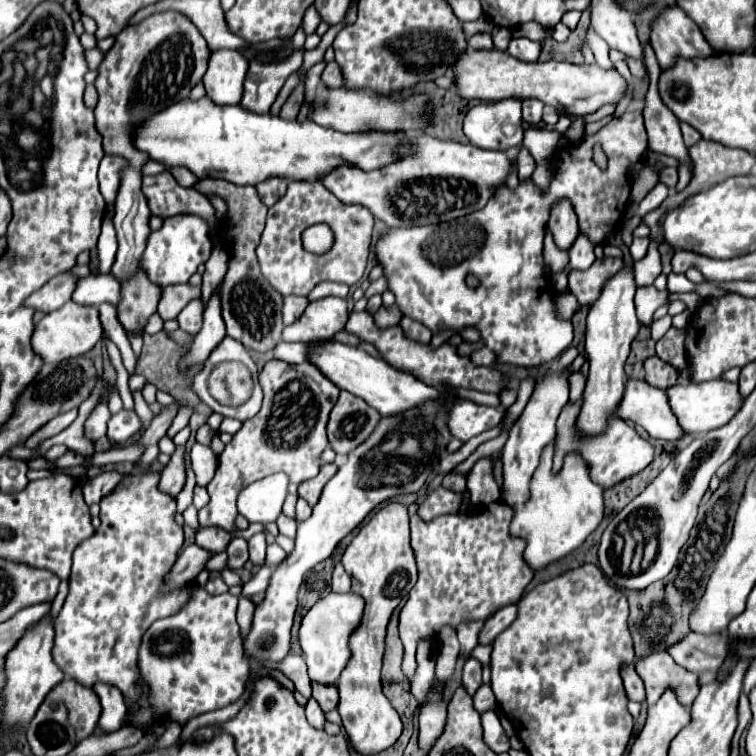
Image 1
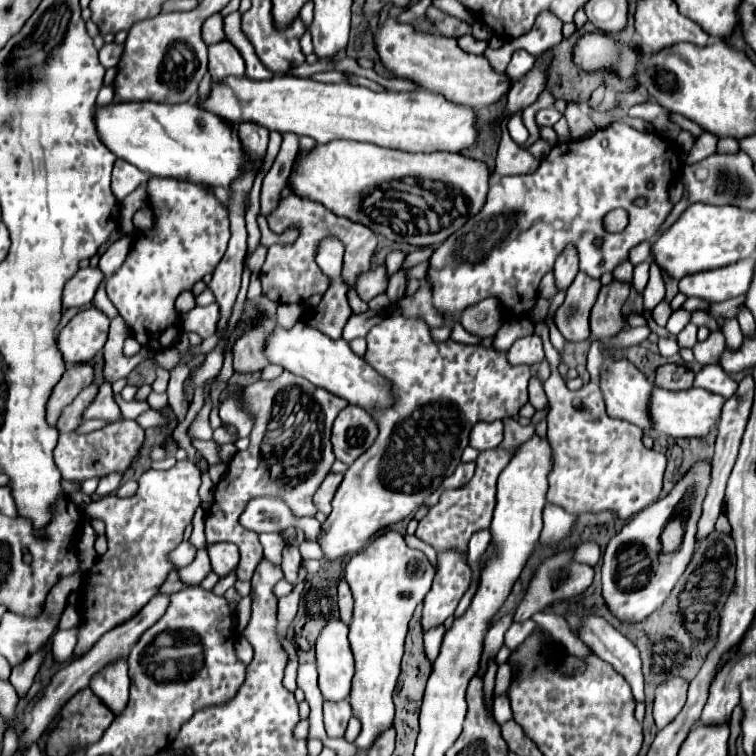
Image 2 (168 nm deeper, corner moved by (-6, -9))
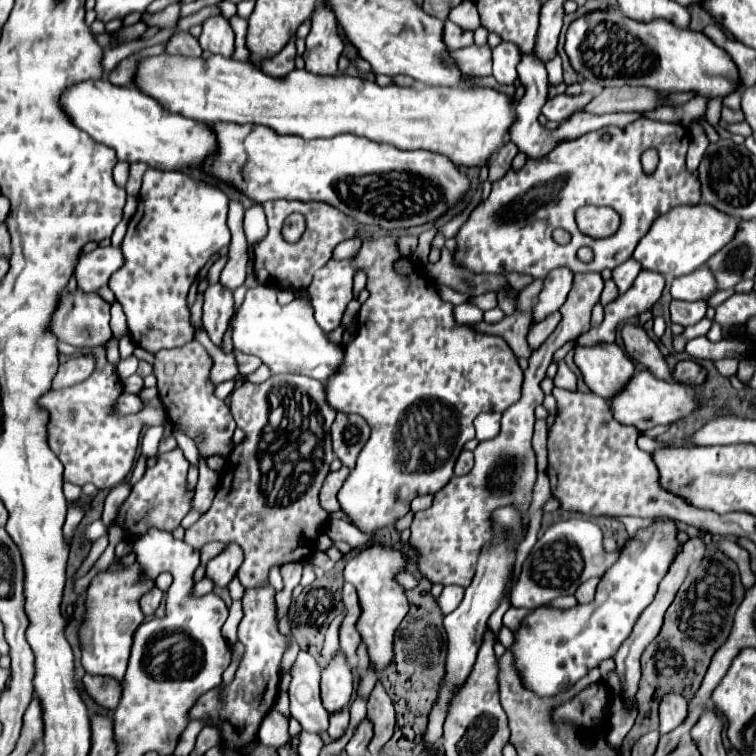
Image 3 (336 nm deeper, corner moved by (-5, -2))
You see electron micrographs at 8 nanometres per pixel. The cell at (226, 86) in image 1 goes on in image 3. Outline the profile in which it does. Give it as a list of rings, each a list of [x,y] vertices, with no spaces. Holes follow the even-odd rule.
[[[222,15],[208,17],[202,23],[202,35],[200,35],[202,49],[210,53],[220,53],[224,57],[232,57],[234,51],[234,31]]]

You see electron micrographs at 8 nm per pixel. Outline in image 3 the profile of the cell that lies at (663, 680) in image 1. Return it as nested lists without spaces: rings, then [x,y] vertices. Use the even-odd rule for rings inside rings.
[[[668,693],[660,703],[660,733],[674,731],[680,723],[684,723],[688,715],[688,703],[678,693]]]

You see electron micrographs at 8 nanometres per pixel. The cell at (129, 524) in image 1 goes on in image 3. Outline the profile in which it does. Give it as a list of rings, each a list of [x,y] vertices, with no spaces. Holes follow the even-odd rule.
[[[176,447],[164,455],[156,457],[156,465],[146,469],[144,477],[132,487],[130,497],[118,511],[116,523],[126,531],[126,539],[138,539],[150,527],[158,527],[162,531],[174,531],[184,515],[190,511],[192,493],[186,489],[186,473],[190,463],[182,455],[182,449]]]

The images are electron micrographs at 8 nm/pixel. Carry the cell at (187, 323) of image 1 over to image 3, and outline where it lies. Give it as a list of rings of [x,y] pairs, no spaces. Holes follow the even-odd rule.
[[[216,283],[210,285],[204,293],[204,329],[210,341],[216,347],[222,347],[224,333],[228,329],[228,321],[234,315],[234,291],[226,289],[224,285]]]

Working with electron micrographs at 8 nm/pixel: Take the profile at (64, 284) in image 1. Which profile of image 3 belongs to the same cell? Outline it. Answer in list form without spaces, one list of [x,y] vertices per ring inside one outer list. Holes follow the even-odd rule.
[[[98,247],[90,253],[86,253],[78,267],[76,267],[76,279],[78,287],[86,293],[98,291],[102,285],[108,283],[110,275],[118,271],[124,265],[124,257],[120,247]]]

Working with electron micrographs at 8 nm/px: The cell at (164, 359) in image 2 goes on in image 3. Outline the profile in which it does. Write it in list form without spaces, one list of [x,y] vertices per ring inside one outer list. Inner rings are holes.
[[[190,341],[184,347],[176,349],[162,349],[154,357],[158,393],[172,429],[186,433],[190,439],[200,437],[200,443],[196,443],[196,447],[204,459],[212,455],[220,455],[226,459],[232,453],[232,435],[236,423],[232,419],[232,413],[228,411],[228,405],[214,395],[216,387],[210,381],[210,369],[212,357],[198,341]]]

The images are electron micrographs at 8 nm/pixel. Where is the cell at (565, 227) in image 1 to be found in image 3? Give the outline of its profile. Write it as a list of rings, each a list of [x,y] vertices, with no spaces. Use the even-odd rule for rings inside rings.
[[[566,267],[554,269],[544,279],[544,289],[538,295],[538,303],[532,309],[532,325],[546,319],[550,313],[558,311],[564,305],[564,299],[568,297],[568,291],[572,287],[572,271]]]

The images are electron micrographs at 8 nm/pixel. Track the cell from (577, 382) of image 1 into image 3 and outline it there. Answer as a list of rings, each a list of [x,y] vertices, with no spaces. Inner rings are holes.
[[[558,361],[558,373],[554,377],[554,385],[568,391],[576,391],[576,375],[568,369],[564,361]]]

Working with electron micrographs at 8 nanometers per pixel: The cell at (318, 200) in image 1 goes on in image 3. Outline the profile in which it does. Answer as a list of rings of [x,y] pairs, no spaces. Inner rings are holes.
[[[278,199],[278,201],[266,201],[262,207],[266,211],[268,233],[262,241],[254,245],[254,273],[258,283],[268,287],[282,287],[282,289],[294,289],[294,291],[308,289],[314,273],[320,267],[324,267],[326,261],[332,257],[334,247],[356,235],[354,221],[328,203],[318,203],[318,201],[304,203],[304,201]],[[292,213],[304,215],[304,221],[306,221],[306,231],[296,243],[288,243],[282,237],[282,225],[286,217]]]

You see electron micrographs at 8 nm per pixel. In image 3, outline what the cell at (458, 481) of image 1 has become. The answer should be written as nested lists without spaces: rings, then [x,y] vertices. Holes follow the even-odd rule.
[[[462,451],[458,461],[456,461],[456,467],[454,467],[454,475],[464,475],[472,469],[474,465],[474,459],[472,459],[472,453],[470,451]]]

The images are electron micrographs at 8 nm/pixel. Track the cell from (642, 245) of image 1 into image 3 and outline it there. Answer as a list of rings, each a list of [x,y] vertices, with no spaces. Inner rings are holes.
[[[642,269],[636,281],[632,283],[632,287],[604,307],[604,321],[598,327],[588,329],[588,343],[590,345],[612,343],[616,339],[616,331],[618,331],[616,327],[620,327],[632,317],[652,311],[664,287],[666,287],[664,275]]]

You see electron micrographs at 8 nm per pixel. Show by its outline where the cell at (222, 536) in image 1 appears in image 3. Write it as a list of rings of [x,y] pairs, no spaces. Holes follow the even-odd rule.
[[[230,543],[224,553],[220,553],[218,557],[208,561],[206,577],[212,579],[212,583],[218,587],[226,587],[232,581],[236,569],[242,565],[242,561],[244,561],[244,555],[242,555],[240,547]]]

